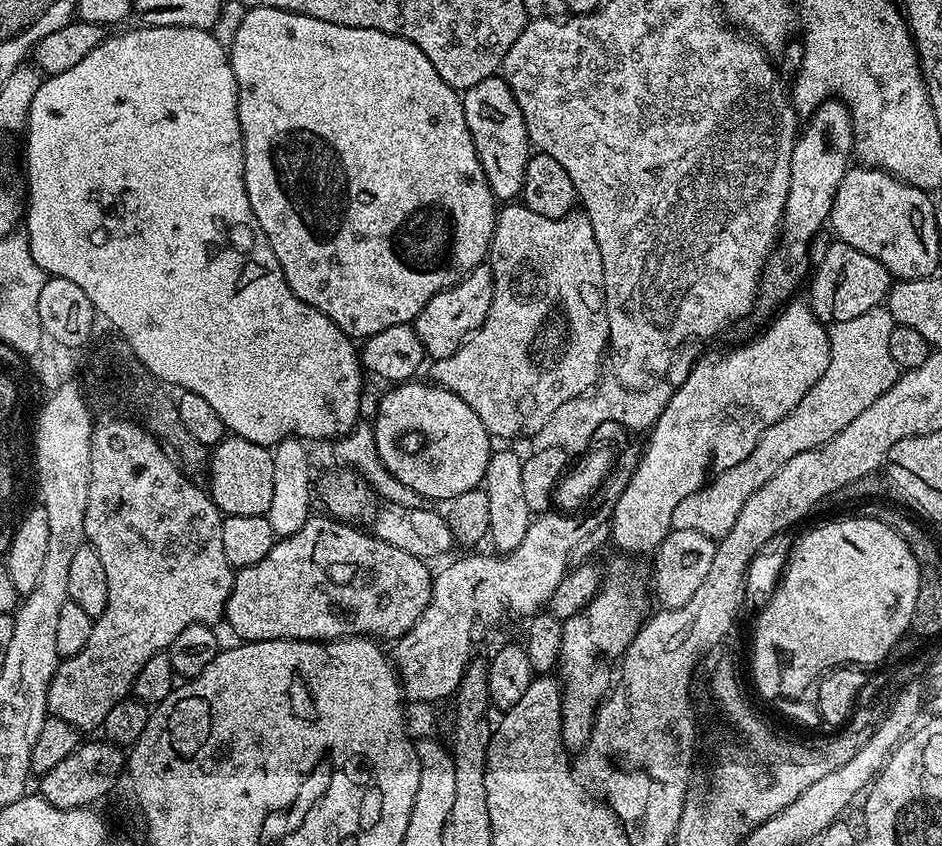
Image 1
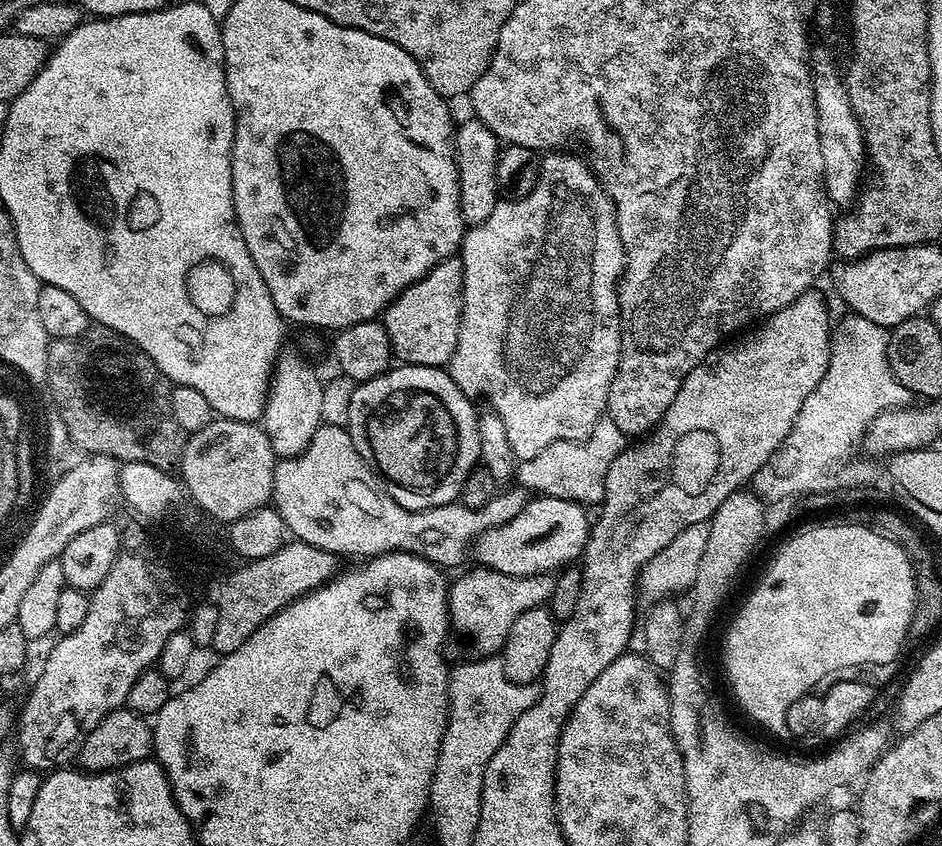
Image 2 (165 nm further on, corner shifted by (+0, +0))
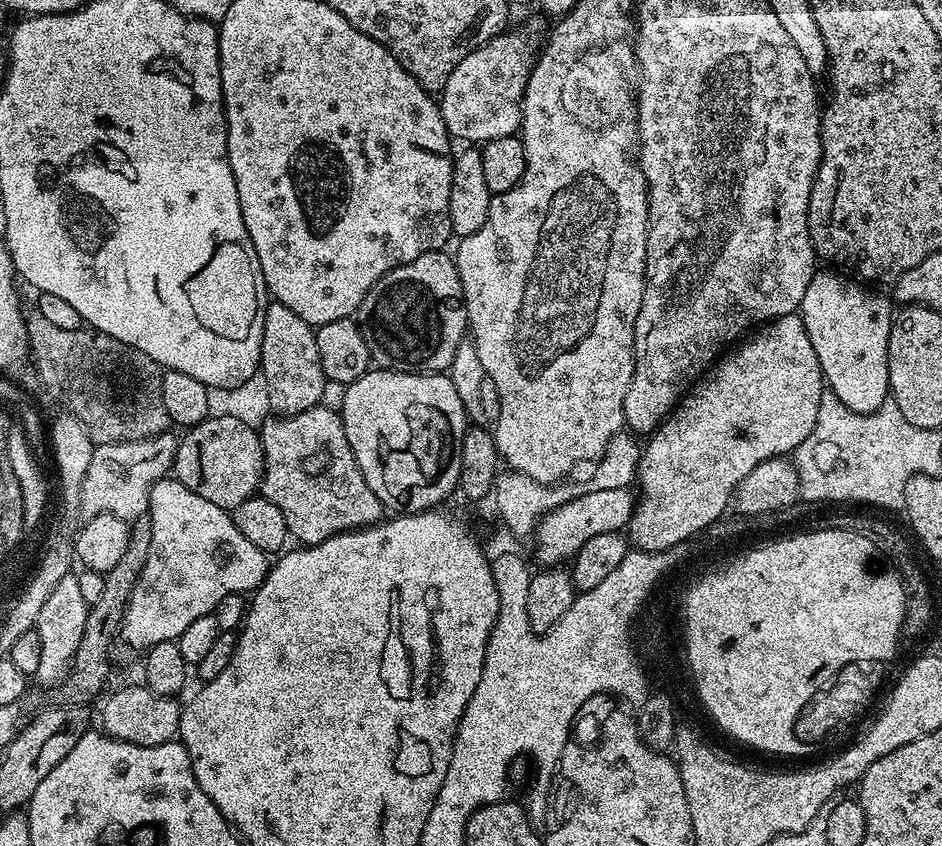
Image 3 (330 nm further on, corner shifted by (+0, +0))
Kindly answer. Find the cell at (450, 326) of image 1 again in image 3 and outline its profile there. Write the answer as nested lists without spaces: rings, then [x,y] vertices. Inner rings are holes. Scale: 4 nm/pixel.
[[[444,250],[439,252],[427,252],[418,258],[414,258],[414,262],[406,262],[405,264],[397,266],[397,268],[391,268],[383,278],[378,282],[374,282],[374,286],[368,291],[366,298],[360,304],[360,309],[357,310],[355,319],[360,325],[360,333],[366,338],[373,361],[375,361],[381,369],[423,370],[433,374],[440,374],[448,369],[454,362],[454,354],[458,350],[458,346],[466,339],[466,333],[468,332],[468,315],[464,309],[464,284],[460,281],[460,275],[456,269],[456,261],[449,253],[448,256],[446,253],[447,251]]]

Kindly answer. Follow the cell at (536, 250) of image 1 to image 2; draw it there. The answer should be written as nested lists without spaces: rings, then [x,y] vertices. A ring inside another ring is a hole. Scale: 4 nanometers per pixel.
[[[552,150],[541,159],[540,177],[534,186],[534,190],[530,190],[530,194],[526,194],[521,200],[497,199],[494,211],[490,214],[490,218],[486,218],[486,222],[481,224],[473,224],[465,231],[464,242],[460,245],[458,253],[462,266],[464,267],[464,297],[462,298],[462,314],[460,315],[460,340],[456,344],[456,349],[452,355],[452,359],[446,365],[446,371],[451,376],[454,383],[469,398],[477,398],[476,396],[485,396],[488,399],[487,407],[498,414],[498,418],[502,418],[502,422],[506,422],[506,434],[510,438],[510,446],[514,446],[514,454],[517,461],[534,458],[536,454],[542,454],[546,446],[552,442],[559,440],[576,440],[587,441],[593,432],[596,431],[602,417],[608,411],[608,395],[610,394],[610,382],[614,382],[614,374],[618,370],[618,362],[620,361],[620,347],[622,346],[622,334],[620,333],[620,277],[624,274],[624,247],[622,246],[622,238],[618,230],[618,222],[616,221],[616,207],[612,205],[612,199],[606,194],[606,190],[601,186],[600,179],[596,177],[596,173],[586,163],[585,157],[571,156],[568,150]]]

